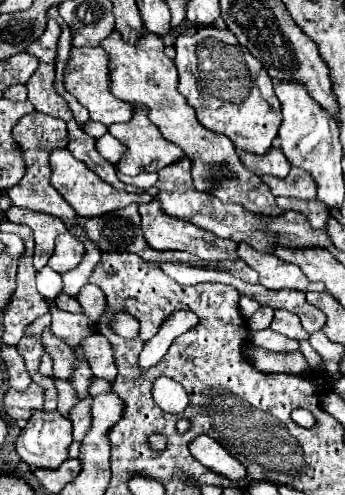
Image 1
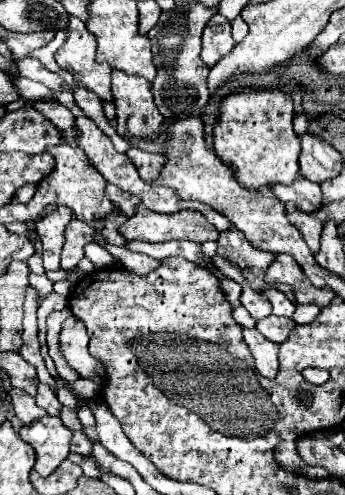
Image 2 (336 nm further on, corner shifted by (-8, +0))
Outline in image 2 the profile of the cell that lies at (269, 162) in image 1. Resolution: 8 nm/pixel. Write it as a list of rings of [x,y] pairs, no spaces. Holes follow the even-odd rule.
[[[298,176],[292,184],[284,186],[284,184],[272,184],[272,192],[278,200],[282,202],[296,202],[298,208],[304,208],[306,212],[314,212],[318,210],[322,204],[322,192],[318,184],[312,184],[310,180],[304,180],[302,176]]]

